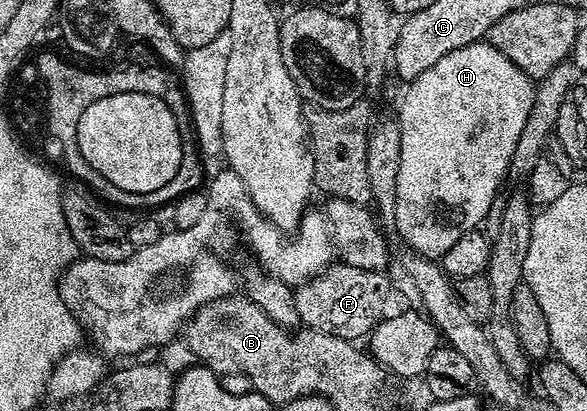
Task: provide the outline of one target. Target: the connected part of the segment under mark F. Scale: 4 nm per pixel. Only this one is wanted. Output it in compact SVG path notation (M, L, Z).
M343 262L333 263L312 280L295 289L300 323L305 329L325 332L343 340L359 341L367 337L385 315L384 307L392 296L387 271L362 270Z

